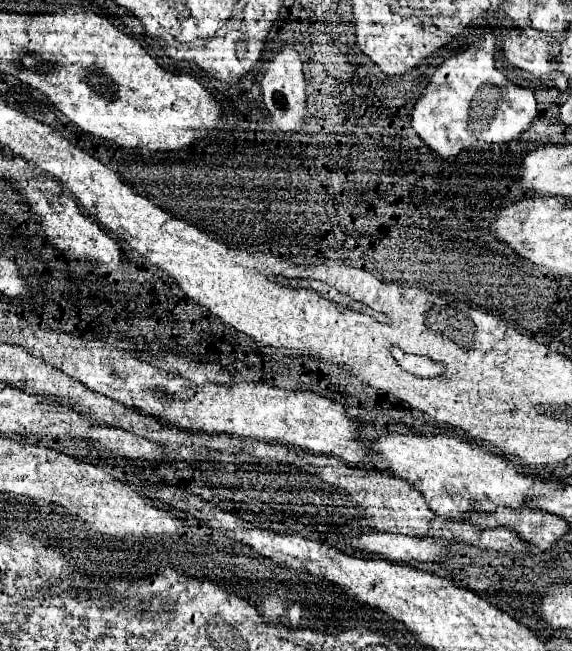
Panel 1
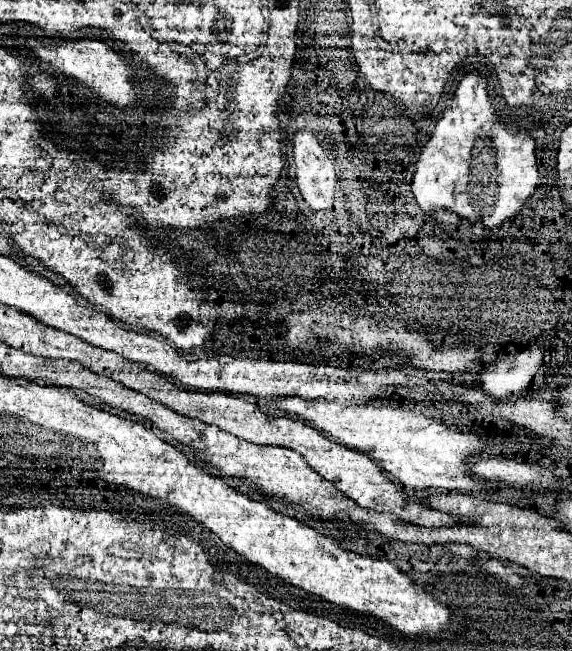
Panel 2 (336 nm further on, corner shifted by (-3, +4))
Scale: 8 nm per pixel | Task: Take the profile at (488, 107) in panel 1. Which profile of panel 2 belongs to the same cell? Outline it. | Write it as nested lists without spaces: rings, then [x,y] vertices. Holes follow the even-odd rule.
[[[474,72],[466,74],[450,102],[450,108],[446,108],[444,116],[436,124],[436,132],[424,146],[416,164],[412,192],[418,206],[426,214],[432,214],[436,210],[450,210],[472,224],[480,222],[484,224],[484,228],[494,228],[518,216],[528,198],[534,194],[536,184],[538,166],[534,156],[534,140],[522,134],[518,128],[508,128],[504,122],[500,122],[486,94],[486,80]]]

